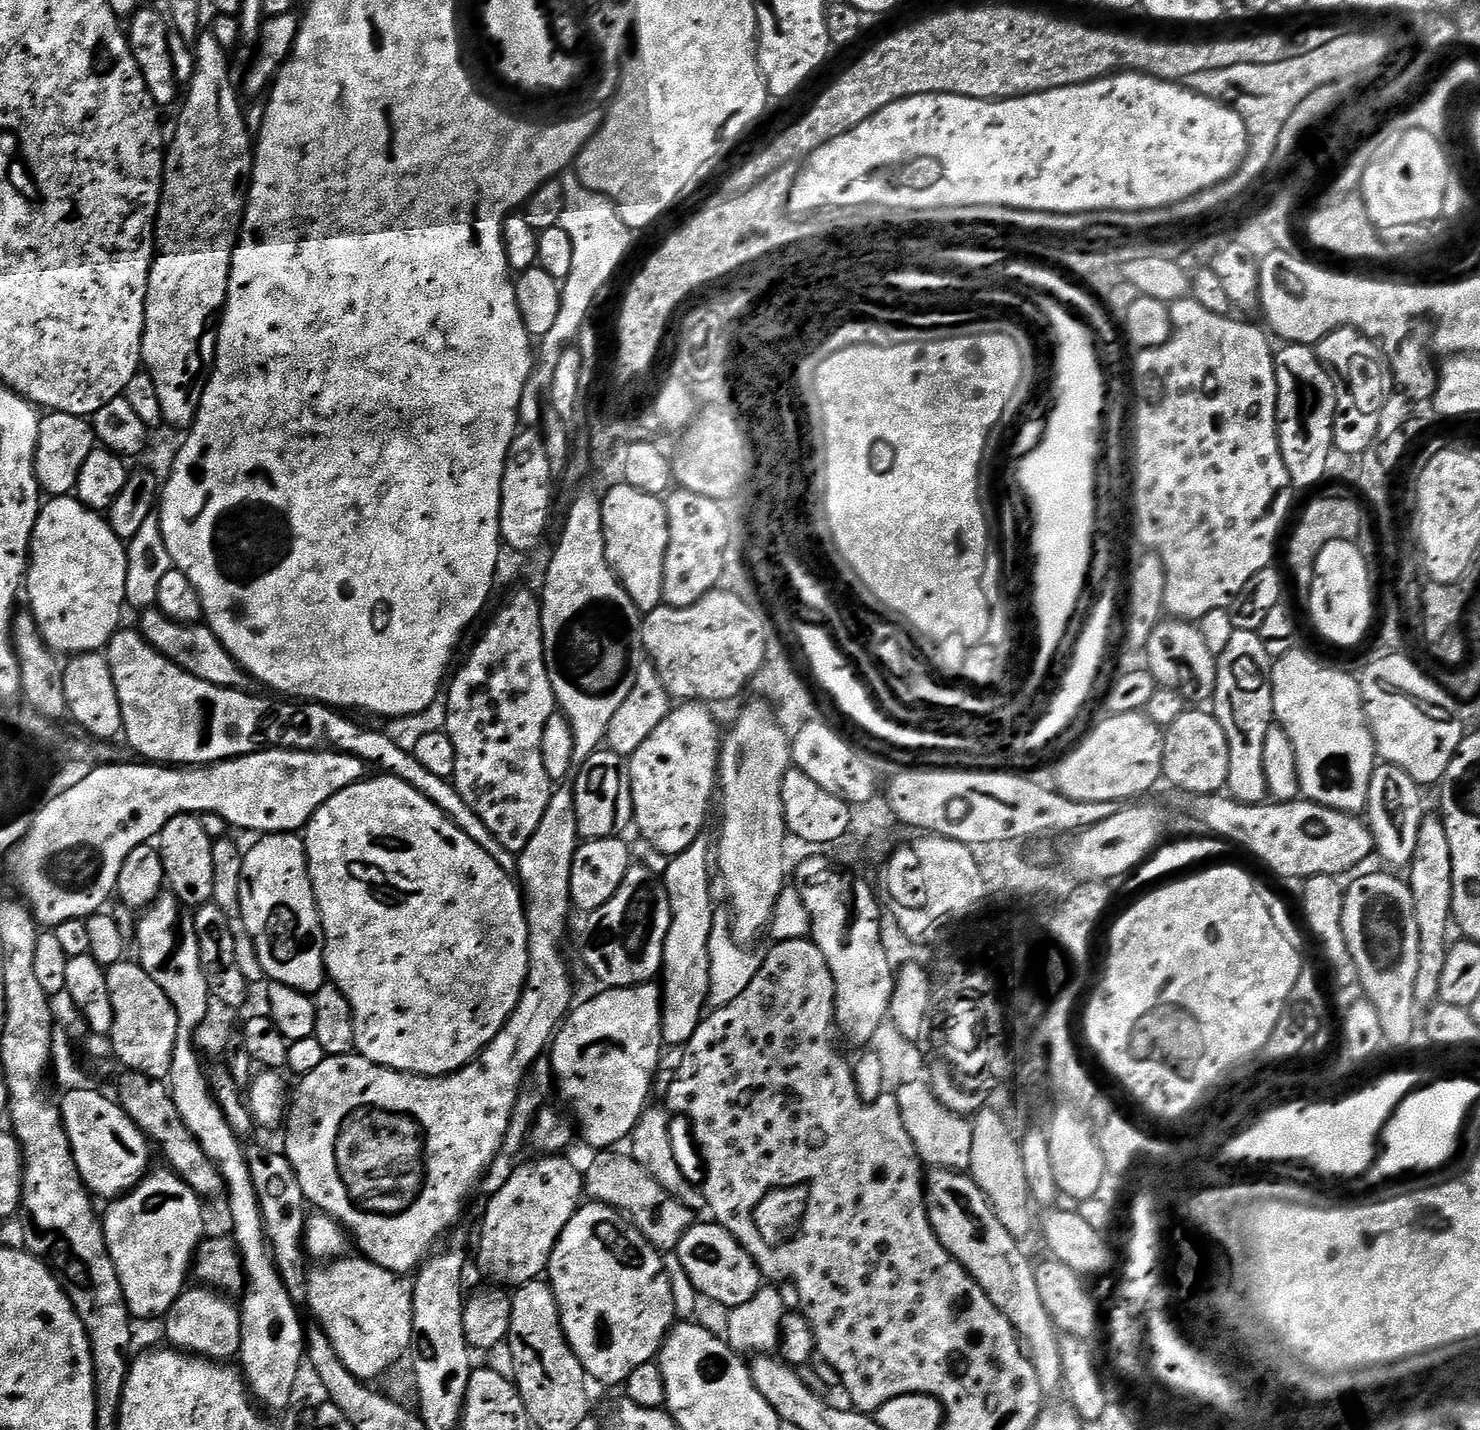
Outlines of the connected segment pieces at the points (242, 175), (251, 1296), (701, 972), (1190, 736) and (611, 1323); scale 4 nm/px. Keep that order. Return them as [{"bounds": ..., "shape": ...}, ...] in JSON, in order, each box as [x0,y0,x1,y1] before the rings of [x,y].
[{"bounds":[140,31,254,430],"shape":[[[203,31],[194,44],[195,68],[191,80],[186,84],[186,100],[182,106],[174,138],[170,140],[164,158],[164,187],[160,190],[160,213],[156,215],[156,246],[158,255],[152,261],[150,282],[146,294],[146,310],[144,311],[144,337],[140,347],[143,367],[151,376],[154,386],[158,390],[158,402],[162,402],[164,424],[171,428],[188,430],[198,414],[198,406],[202,402],[204,387],[208,384],[208,377],[216,362],[216,334],[214,321],[223,313],[224,304],[228,301],[228,283],[232,273],[232,259],[236,249],[236,241],[240,239],[240,223],[244,221],[244,207],[248,205],[248,185],[252,182],[252,157],[254,155],[254,140],[249,134],[236,90],[232,84],[232,74],[228,62],[227,49],[219,45],[211,31]]]},{"bounds":[136,892,306,1411],"shape":[[[171,892],[161,893],[159,899],[143,911],[136,932],[137,959],[150,978],[162,987],[178,1014],[174,1058],[170,1062],[170,1074],[166,1081],[172,1091],[174,1106],[178,1106],[182,1122],[186,1122],[190,1134],[198,1138],[202,1150],[216,1163],[224,1179],[228,1216],[232,1219],[230,1236],[236,1241],[240,1259],[244,1262],[244,1301],[239,1301],[238,1304],[242,1318],[242,1346],[238,1364],[241,1364],[239,1367],[251,1395],[265,1409],[285,1411],[289,1407],[294,1380],[306,1360],[305,1329],[300,1328],[302,1312],[290,1300],[273,1260],[242,1140],[227,1124],[208,1086],[205,1065],[200,1065],[202,1056],[194,1042],[195,1032],[207,1016],[210,994],[206,976],[202,973],[197,932],[194,930],[192,917],[181,918],[180,911],[182,905]]]},{"bounds":[660,833,714,1046],"shape":[[[700,833],[698,838],[694,840],[686,848],[682,850],[676,856],[671,857],[667,861],[668,869],[662,872],[662,879],[664,882],[664,888],[668,892],[670,898],[670,910],[672,911],[672,917],[670,918],[670,934],[666,934],[666,942],[664,943],[664,965],[662,967],[662,1003],[660,1009],[662,1010],[662,1030],[661,1038],[665,1045],[677,1044],[677,1046],[683,1046],[690,1042],[690,1038],[694,1038],[694,1030],[698,1030],[700,1021],[704,1019],[706,1015],[706,1005],[708,1003],[708,991],[710,990],[710,951],[707,950],[708,943],[710,941],[710,932],[712,924],[712,914],[714,911],[714,904],[712,904],[712,876],[714,880],[714,872],[708,869],[710,864],[710,838],[709,833]]]},{"bounds":[1163,710,1230,797],"shape":[[[1185,710],[1178,722],[1164,732],[1163,779],[1191,797],[1219,793],[1227,785],[1229,774],[1230,746],[1226,742],[1226,730],[1222,730],[1211,711]]]},{"bounds":[546,1203,678,1385],"shape":[[[581,1203],[570,1222],[566,1222],[566,1230],[562,1230],[559,1242],[550,1254],[546,1279],[558,1302],[568,1345],[595,1383],[597,1380],[600,1384],[623,1385],[630,1374],[638,1370],[638,1366],[653,1363],[678,1320],[662,1253],[643,1237],[623,1213],[610,1205]]]}]

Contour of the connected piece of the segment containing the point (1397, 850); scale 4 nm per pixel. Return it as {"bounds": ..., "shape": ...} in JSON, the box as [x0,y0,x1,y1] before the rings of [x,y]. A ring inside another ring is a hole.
{"bounds":[1366,763,1426,869],"shape":[[[1377,763],[1370,778],[1366,823],[1372,832],[1375,851],[1393,869],[1407,869],[1414,858],[1414,842],[1418,842],[1418,826],[1422,826],[1426,815],[1424,800],[1420,797],[1421,785],[1393,764]]]}

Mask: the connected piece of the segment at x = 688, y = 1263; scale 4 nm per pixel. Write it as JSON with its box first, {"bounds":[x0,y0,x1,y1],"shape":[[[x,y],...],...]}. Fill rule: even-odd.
{"bounds":[675,1222,762,1310],"shape":[[[696,1222],[686,1230],[675,1252],[682,1262],[682,1270],[686,1270],[690,1282],[694,1282],[697,1293],[705,1301],[713,1300],[714,1303],[721,1304],[724,1310],[731,1310],[750,1302],[750,1298],[758,1294],[762,1286],[760,1268],[722,1225],[707,1223]]]}

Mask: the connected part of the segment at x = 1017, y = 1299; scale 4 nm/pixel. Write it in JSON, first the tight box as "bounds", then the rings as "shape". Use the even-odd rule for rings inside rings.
{"bounds":[925,1169,1064,1398],"shape":[[[931,1169],[925,1179],[925,1200],[938,1240],[982,1286],[990,1302],[1009,1318],[1017,1335],[1027,1344],[1044,1396],[1052,1398],[1064,1384],[1063,1360],[1058,1330],[1038,1295],[1035,1265],[1018,1247],[1021,1246],[1019,1241],[1003,1227],[984,1192],[967,1173]]]}

